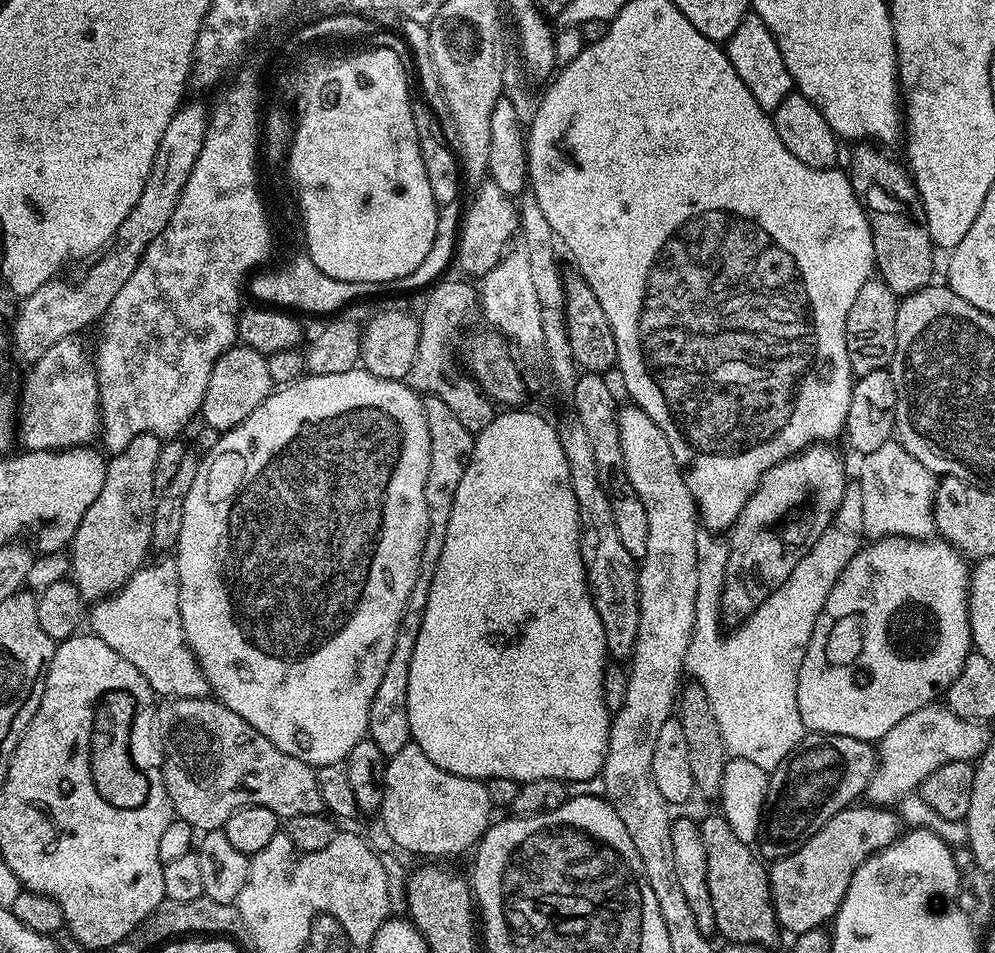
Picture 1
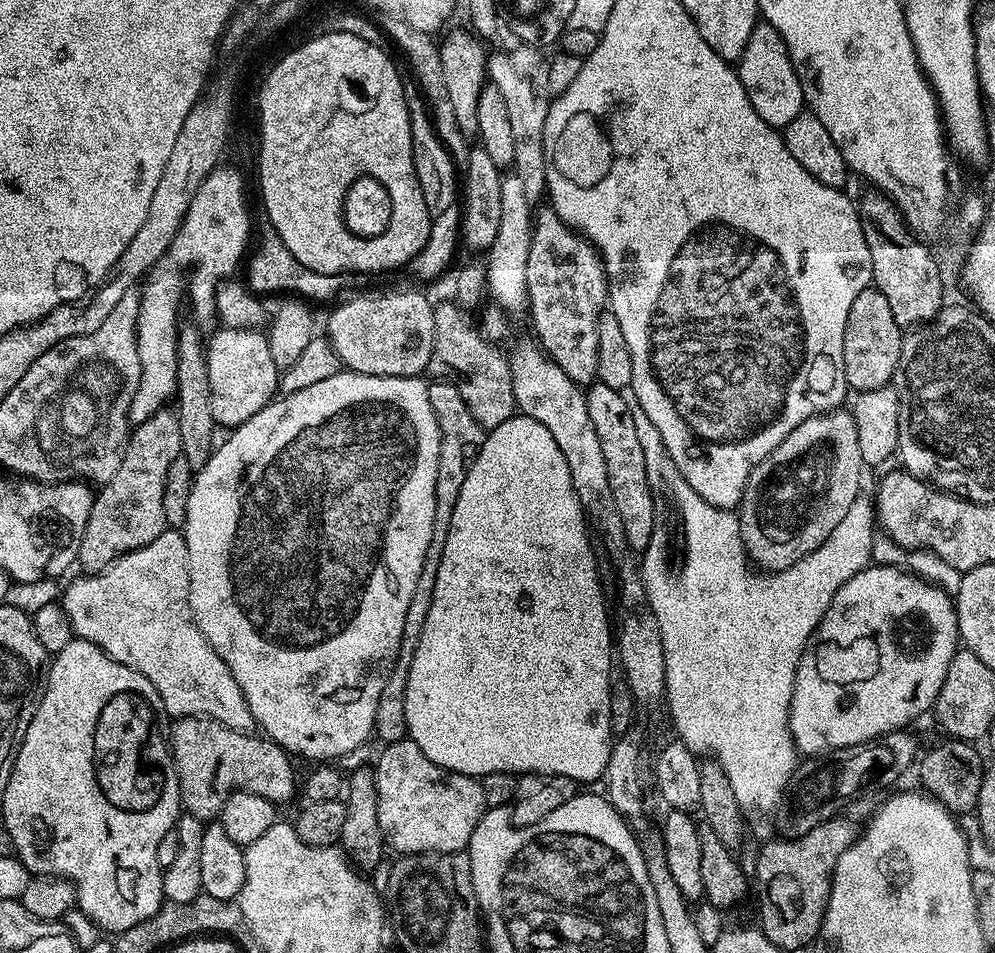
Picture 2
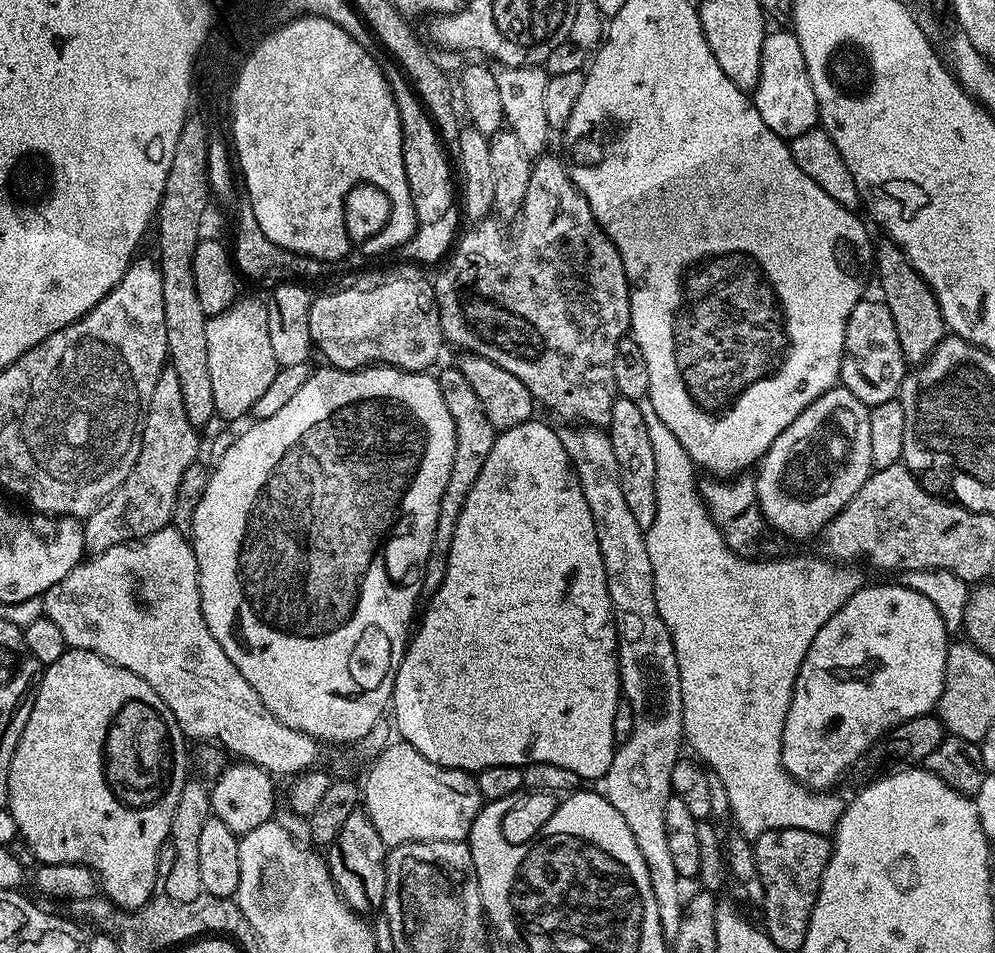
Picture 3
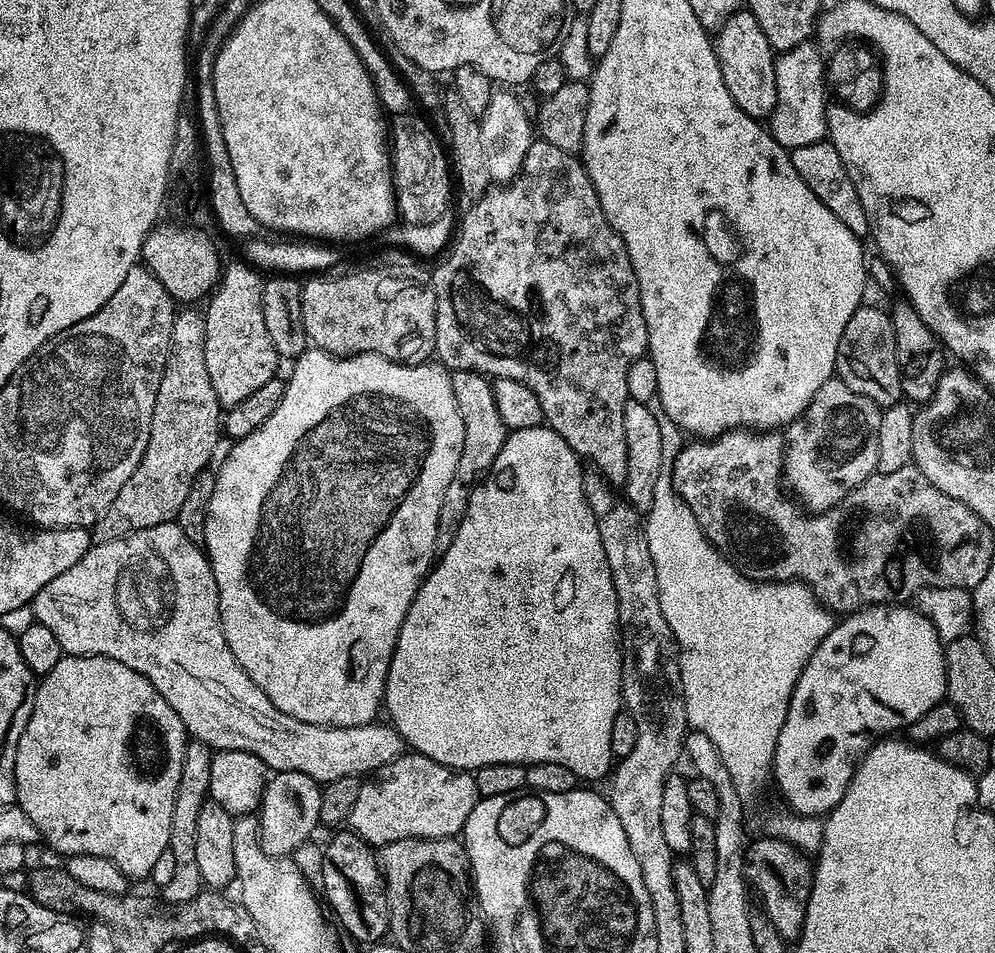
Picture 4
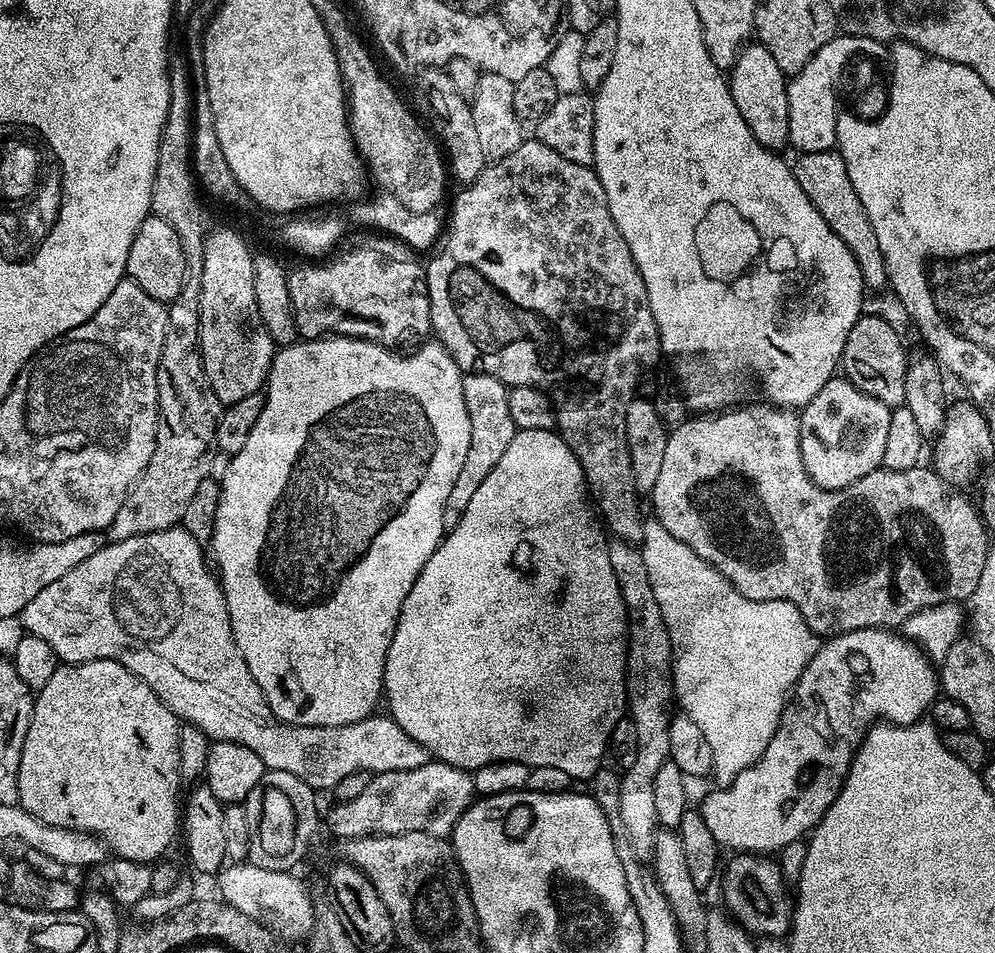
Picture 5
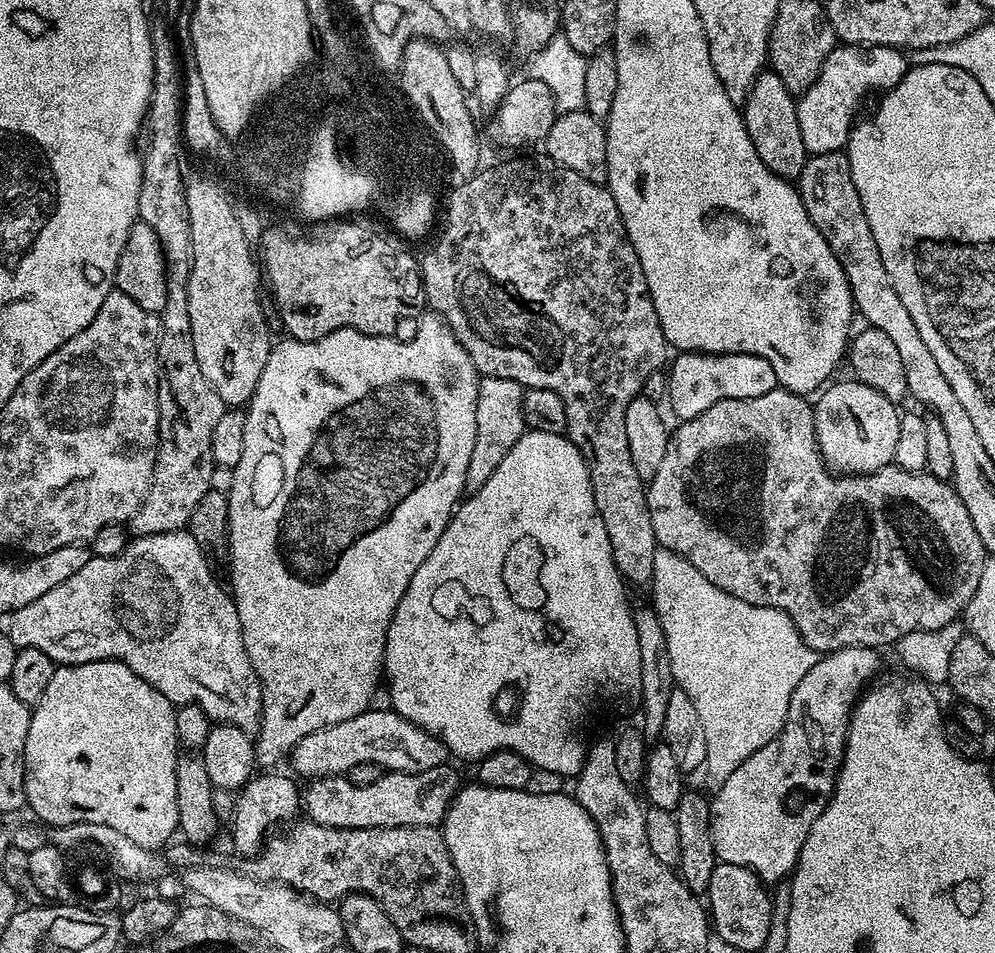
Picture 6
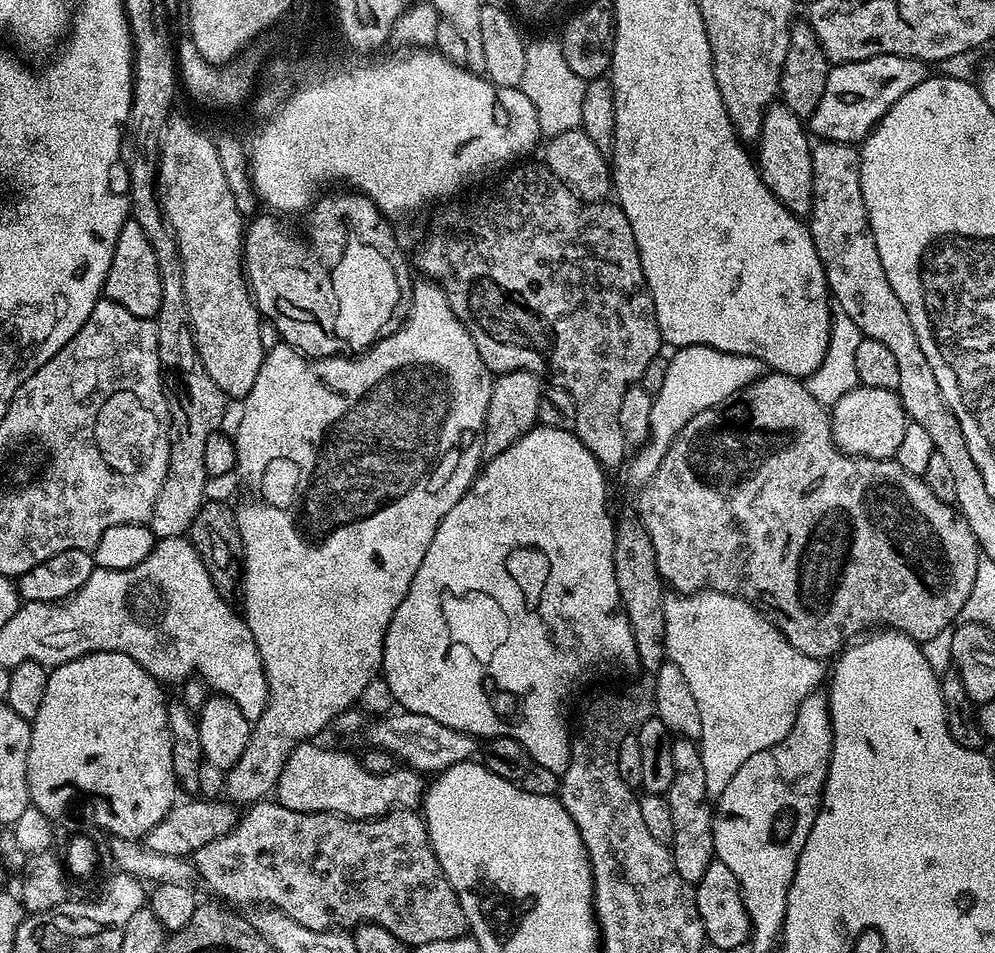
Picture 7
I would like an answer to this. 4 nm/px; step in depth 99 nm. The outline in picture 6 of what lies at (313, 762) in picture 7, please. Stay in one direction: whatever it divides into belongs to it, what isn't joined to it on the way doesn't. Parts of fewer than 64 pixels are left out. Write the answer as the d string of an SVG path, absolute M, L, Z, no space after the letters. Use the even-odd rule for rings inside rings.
M447 763L434 766L421 772L390 772L385 771L378 782L371 786L354 786L348 781L347 775L322 776L311 781L312 784L302 792L302 808L307 819L313 824L330 826L331 828L405 828L406 826L440 826L447 814L452 799L462 787L462 781L456 772L448 768Z

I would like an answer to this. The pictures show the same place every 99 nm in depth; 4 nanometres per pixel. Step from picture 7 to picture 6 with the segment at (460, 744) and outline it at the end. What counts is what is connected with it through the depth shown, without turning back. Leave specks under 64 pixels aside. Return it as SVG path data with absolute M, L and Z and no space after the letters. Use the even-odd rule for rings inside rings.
M369 710L346 722L338 722L314 734L306 734L302 742L293 746L290 761L293 768L291 771L297 777L319 778L343 776L348 773L350 766L358 766L358 762L374 762L379 768L390 772L421 772L445 763L449 756L448 747L439 738L411 724L396 711Z

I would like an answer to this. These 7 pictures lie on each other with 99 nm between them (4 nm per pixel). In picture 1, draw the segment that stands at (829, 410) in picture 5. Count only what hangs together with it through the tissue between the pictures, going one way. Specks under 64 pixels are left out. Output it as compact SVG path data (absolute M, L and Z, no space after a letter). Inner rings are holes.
M817 442L809 444L795 456L780 460L760 479L746 506L742 506L742 514L738 514L726 536L728 557L724 588L720 591L720 614L727 623L729 620L729 625L735 626L747 620L759 604L766 602L766 598L770 598L770 594L778 590L778 586L782 586L790 574L794 574L794 566L798 566L798 562L810 554L814 542L822 538L822 530L830 526L850 483L849 477L844 477L844 464L832 447L831 443Z

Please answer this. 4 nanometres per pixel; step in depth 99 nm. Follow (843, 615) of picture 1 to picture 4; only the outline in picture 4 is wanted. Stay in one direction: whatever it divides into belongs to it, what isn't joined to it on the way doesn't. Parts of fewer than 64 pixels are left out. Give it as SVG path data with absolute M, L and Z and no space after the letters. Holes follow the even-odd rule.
M874 604L871 608L861 608L859 612L845 615L841 620L844 620L841 624L840 621L833 623L830 634L826 634L826 638L822 638L822 642L818 646L818 650L814 650L806 670L802 670L802 674L792 691L786 722L782 722L782 734L778 734L778 742L774 750L771 770L774 784L776 780L776 788L780 791L781 798L792 807L789 809L797 816L827 817L832 808L838 806L838 802L842 802L842 798L852 781L852 776L856 772L856 767L864 759L864 753L877 743L878 738L899 733L896 732L899 728L900 731L907 729L908 725L913 724L918 718L922 718L922 714L929 712L935 704L941 703L948 691L946 666L944 665L945 645L938 638L934 628L930 626L928 619L916 611L915 607L904 604Z

